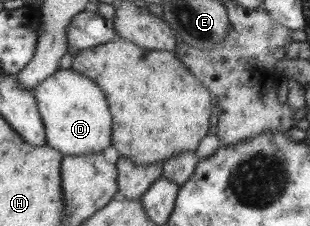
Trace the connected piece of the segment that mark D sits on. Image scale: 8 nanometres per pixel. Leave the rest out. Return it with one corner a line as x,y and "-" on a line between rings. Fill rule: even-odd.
60,69
33,91
44,123
46,144
63,155
100,153
112,145
112,118
102,90
90,78
70,69

